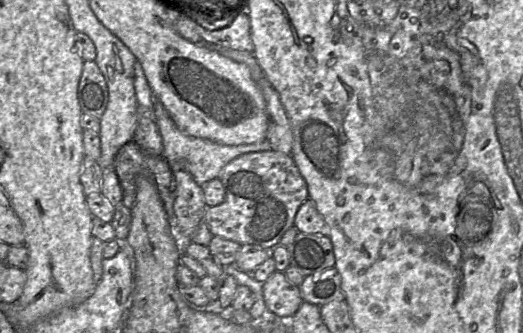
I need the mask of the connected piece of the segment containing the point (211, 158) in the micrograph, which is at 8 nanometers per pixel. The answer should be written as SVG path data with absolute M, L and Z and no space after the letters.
M155 96L154 108L158 121L157 125L163 138L163 157L168 161L172 171L182 169L188 171L199 186L204 186L209 181L219 178L223 168L237 157L247 153L264 152L272 149L267 139L253 144L230 146L207 139L188 136L180 131L162 103Z

